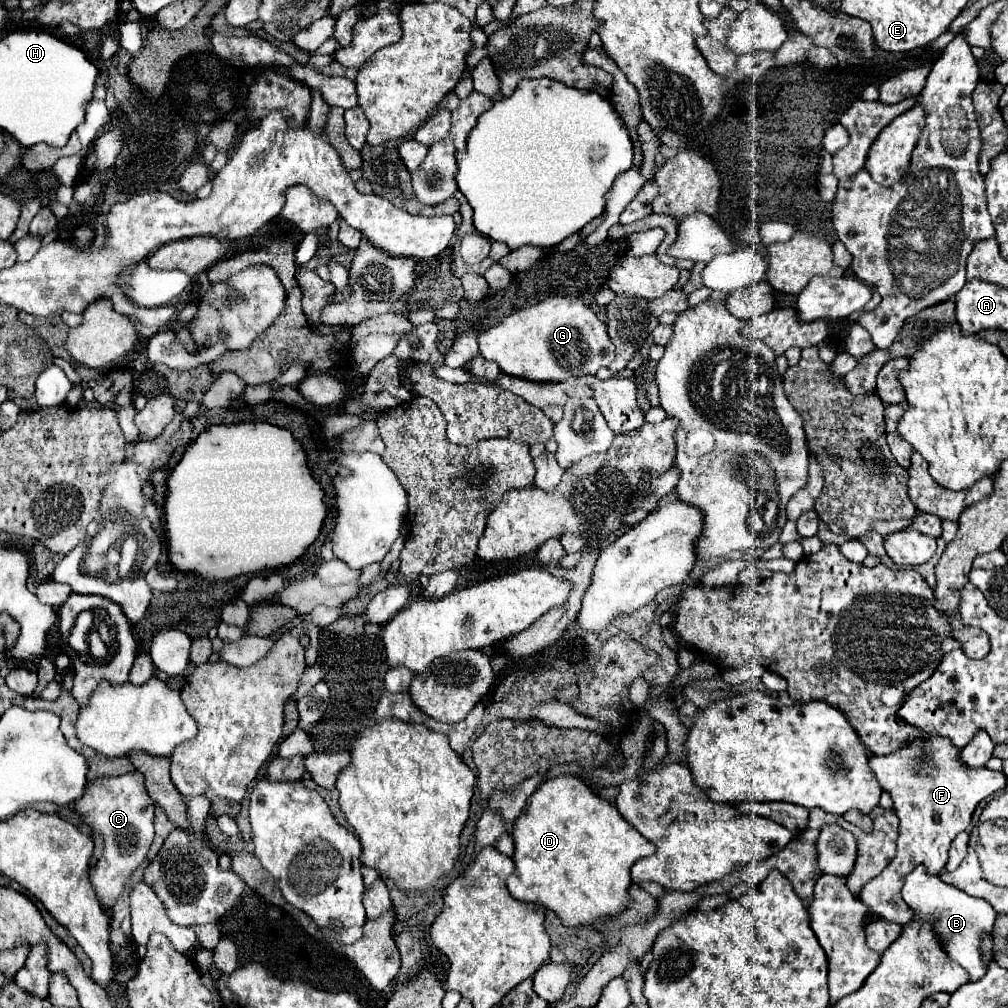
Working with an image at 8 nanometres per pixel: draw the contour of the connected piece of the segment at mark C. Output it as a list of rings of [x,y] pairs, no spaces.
[[[136,771],[120,777],[92,781],[84,795],[74,803],[74,811],[86,825],[104,837],[106,847],[102,857],[90,869],[90,879],[96,887],[98,901],[106,907],[112,907],[120,897],[130,873],[146,859],[148,847],[154,841],[154,801],[144,787],[144,777]]]

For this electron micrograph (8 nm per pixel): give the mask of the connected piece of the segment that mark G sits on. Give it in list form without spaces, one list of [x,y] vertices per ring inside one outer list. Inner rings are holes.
[[[552,295],[536,305],[530,305],[526,309],[508,315],[498,325],[484,331],[478,341],[480,341],[480,355],[490,361],[496,361],[504,373],[528,381],[538,381],[538,383],[566,381],[570,377],[582,377],[582,375],[596,375],[600,367],[606,367],[614,359],[614,345],[610,343],[606,325],[578,297],[566,297],[566,295]]]

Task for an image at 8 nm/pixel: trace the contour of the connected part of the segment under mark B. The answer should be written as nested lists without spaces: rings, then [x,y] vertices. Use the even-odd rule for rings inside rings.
[[[924,865],[914,867],[914,871],[906,877],[902,887],[902,899],[912,911],[910,921],[928,921],[940,947],[950,959],[954,959],[968,971],[970,981],[978,981],[988,973],[988,963],[984,961],[982,953],[982,939],[992,935],[992,927],[996,923],[996,911],[990,903],[970,897],[958,887],[944,883],[940,875],[930,875]]]

